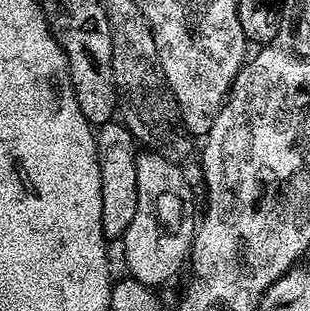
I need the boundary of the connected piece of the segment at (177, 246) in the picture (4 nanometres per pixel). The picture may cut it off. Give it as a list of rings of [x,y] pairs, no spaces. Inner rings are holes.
[[[191,184],[165,190],[161,196],[139,196],[131,228],[123,239],[125,266],[128,277],[150,288],[169,282],[181,269],[186,269],[193,249],[193,236],[199,222],[199,206],[193,203],[194,187]]]

